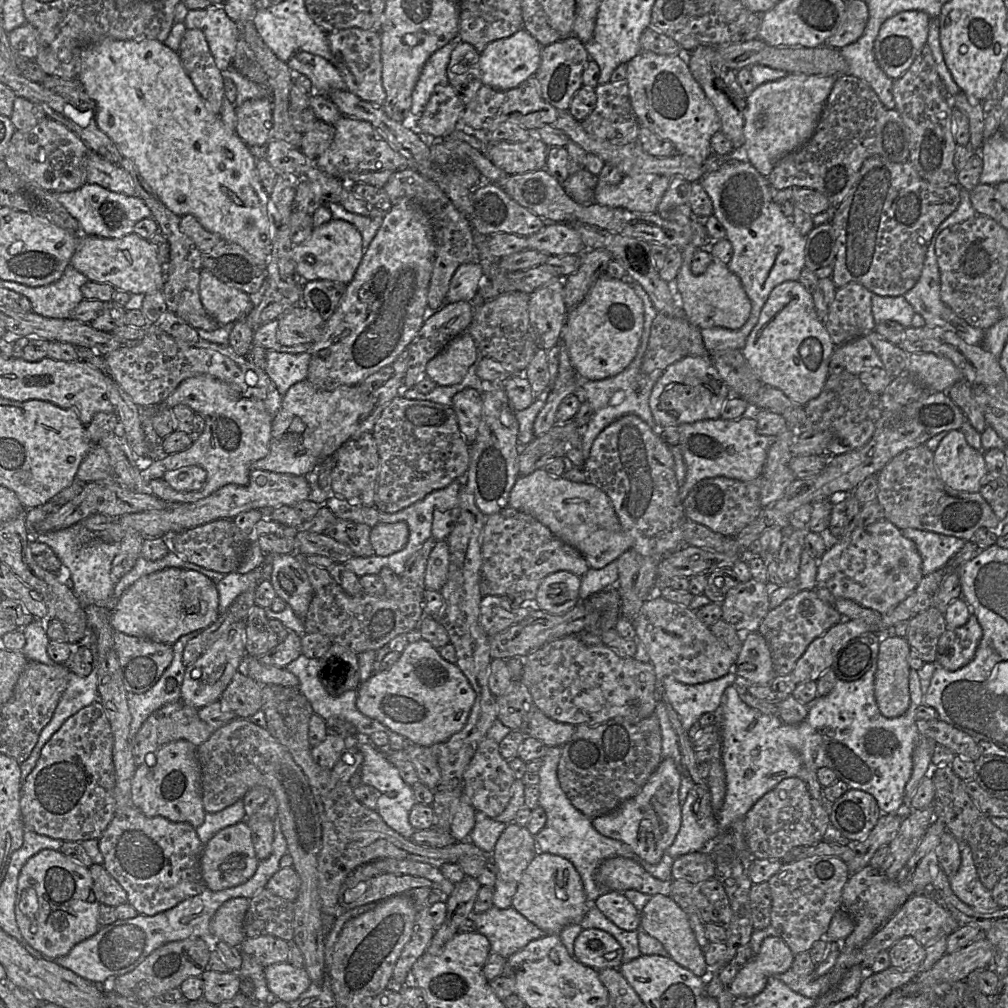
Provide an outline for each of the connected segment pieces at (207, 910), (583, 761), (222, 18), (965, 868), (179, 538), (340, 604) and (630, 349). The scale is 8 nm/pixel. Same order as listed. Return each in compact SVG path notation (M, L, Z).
M274 818L273 822L274 837L271 853L267 858L259 861L256 871L245 882L219 891L205 888L200 894L187 898L174 907L153 916L138 914L134 918L117 919L110 925L100 927L96 934L75 945L66 956L56 958L54 961L81 978L103 986L107 993L110 992L108 989L113 979L134 970L148 955L162 945L189 938L209 938L210 920L223 902L236 897L251 899L280 869L279 860L287 853L287 844L278 818Z
M654 713L639 721L615 717L595 726L579 724L570 740L562 746L557 768L561 789L572 805L590 820L606 815L616 810L642 789L662 760L661 749L661 728Z
M223 6L189 10L183 24L187 29L198 29L204 34L223 79L231 82L227 69L232 66L236 45L241 37L239 24L226 14Z
M960 842L961 865L958 872L949 879L953 893L966 905L980 913L992 913L1002 909L993 899L992 891L987 889L980 881L975 867L972 851L966 842Z
M218 519L175 533L167 541L171 549L184 560L226 575L236 572L245 555L249 536L239 530L233 519Z
M430 537L424 542L422 547L412 554L412 556L406 561L404 571L400 575L400 597L375 597L364 592L351 596L347 594L339 584L337 584L329 574L327 568L318 567L308 563L306 561L306 555L293 554L307 573L313 588L313 598L309 605L307 615L303 620L306 633L319 633L325 635L332 643L346 646L356 653L360 653L367 650L377 651L384 645L388 644L397 635L415 632L421 620L426 616L423 610L423 595L426 590L424 579L427 561L435 542L436 540L433 537Z
M602 274L584 300L567 313L561 331L571 362L583 380L596 381L621 373L634 359L644 328L644 306L629 283Z

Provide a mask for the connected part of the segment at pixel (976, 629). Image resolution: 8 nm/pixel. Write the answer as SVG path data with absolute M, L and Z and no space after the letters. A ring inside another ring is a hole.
M974 614L965 625L947 629L937 643L937 666L955 671L968 664L975 656L982 635L982 627Z

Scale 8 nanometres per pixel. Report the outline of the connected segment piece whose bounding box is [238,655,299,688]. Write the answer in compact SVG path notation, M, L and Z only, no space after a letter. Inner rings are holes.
M246 655L241 667L238 670L247 674L260 685L275 684L299 688L298 678L285 668L262 665L257 658Z

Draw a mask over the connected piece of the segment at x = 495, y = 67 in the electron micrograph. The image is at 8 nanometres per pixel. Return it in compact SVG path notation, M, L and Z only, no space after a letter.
M521 28L507 38L490 42L479 58L482 83L497 90L518 87L537 73L542 60L542 49L540 43L525 28Z

